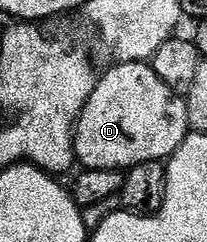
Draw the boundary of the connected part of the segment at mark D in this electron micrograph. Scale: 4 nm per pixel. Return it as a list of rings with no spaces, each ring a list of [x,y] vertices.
[[[124,61],[111,64],[111,66],[111,69],[107,73],[103,72],[99,76],[96,87],[88,99],[88,103],[84,103],[82,114],[78,117],[78,124],[74,127],[74,155],[77,164],[82,169],[121,169],[125,171],[136,167],[140,163],[148,163],[149,161],[165,162],[184,143],[184,139],[191,132],[191,127],[188,123],[188,107],[186,106],[185,96],[179,90],[168,87],[168,83],[164,83],[164,79],[160,79],[160,75],[156,75],[154,68],[145,61]]]

